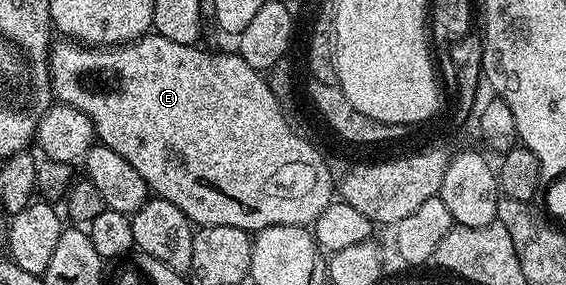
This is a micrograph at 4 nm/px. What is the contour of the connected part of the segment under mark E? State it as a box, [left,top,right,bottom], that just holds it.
[49,32,335,232]

